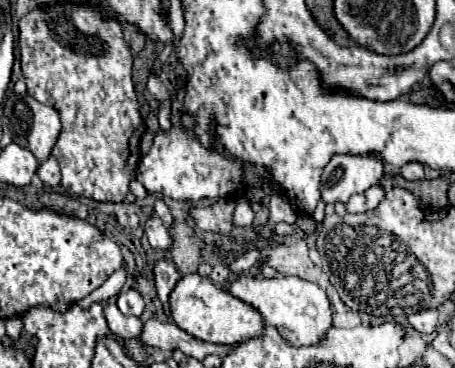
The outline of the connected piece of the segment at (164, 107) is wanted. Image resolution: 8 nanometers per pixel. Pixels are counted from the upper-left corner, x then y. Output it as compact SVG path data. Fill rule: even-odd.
M164 99L162 103L160 103L160 109L158 109L158 119L160 119L160 127L166 131L166 129L170 129L170 117L172 117L172 111L170 111L170 101L168 99Z

